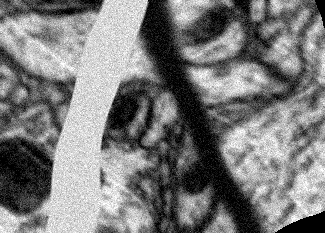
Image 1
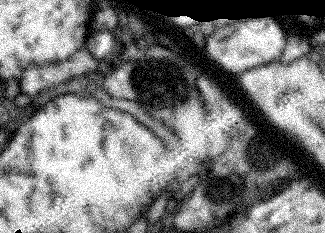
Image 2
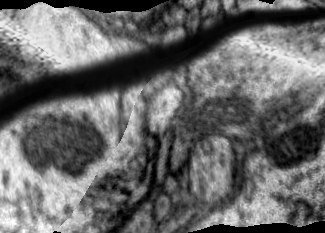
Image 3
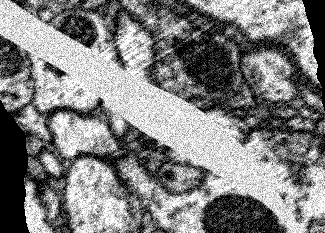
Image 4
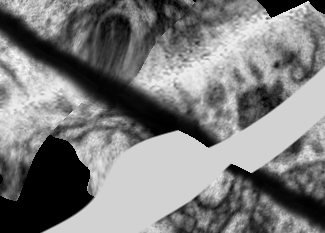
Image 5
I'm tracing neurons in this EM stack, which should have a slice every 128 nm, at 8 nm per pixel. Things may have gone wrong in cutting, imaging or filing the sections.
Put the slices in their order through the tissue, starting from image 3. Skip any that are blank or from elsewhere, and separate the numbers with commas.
3, 4, 1, 5, 2

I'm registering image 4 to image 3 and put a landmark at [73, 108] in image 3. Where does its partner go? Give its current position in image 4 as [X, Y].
[212, 230]

